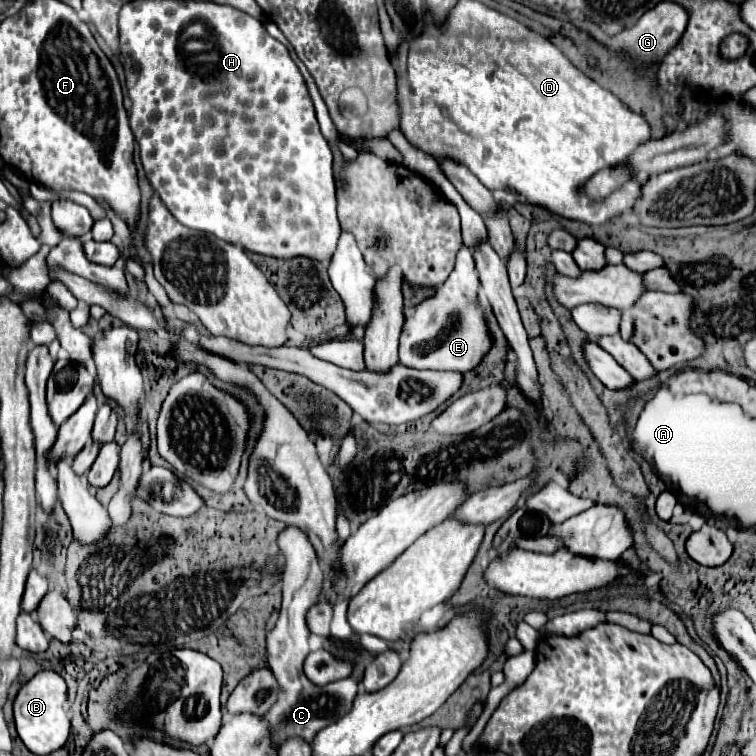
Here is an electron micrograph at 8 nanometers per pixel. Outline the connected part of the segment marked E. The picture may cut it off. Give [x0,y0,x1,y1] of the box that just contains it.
[398,246,492,372]

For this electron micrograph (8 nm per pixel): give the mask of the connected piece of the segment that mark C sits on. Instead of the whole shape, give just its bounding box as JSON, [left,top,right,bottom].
[264,526,358,746]

